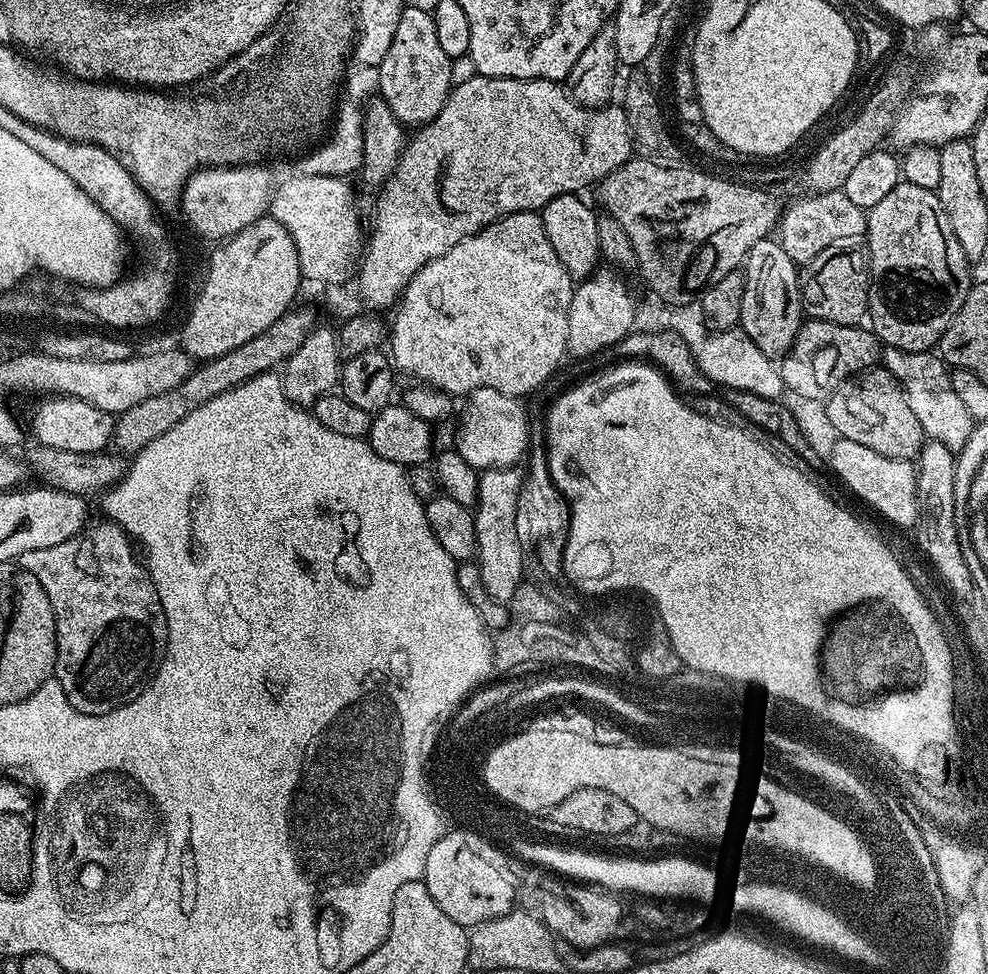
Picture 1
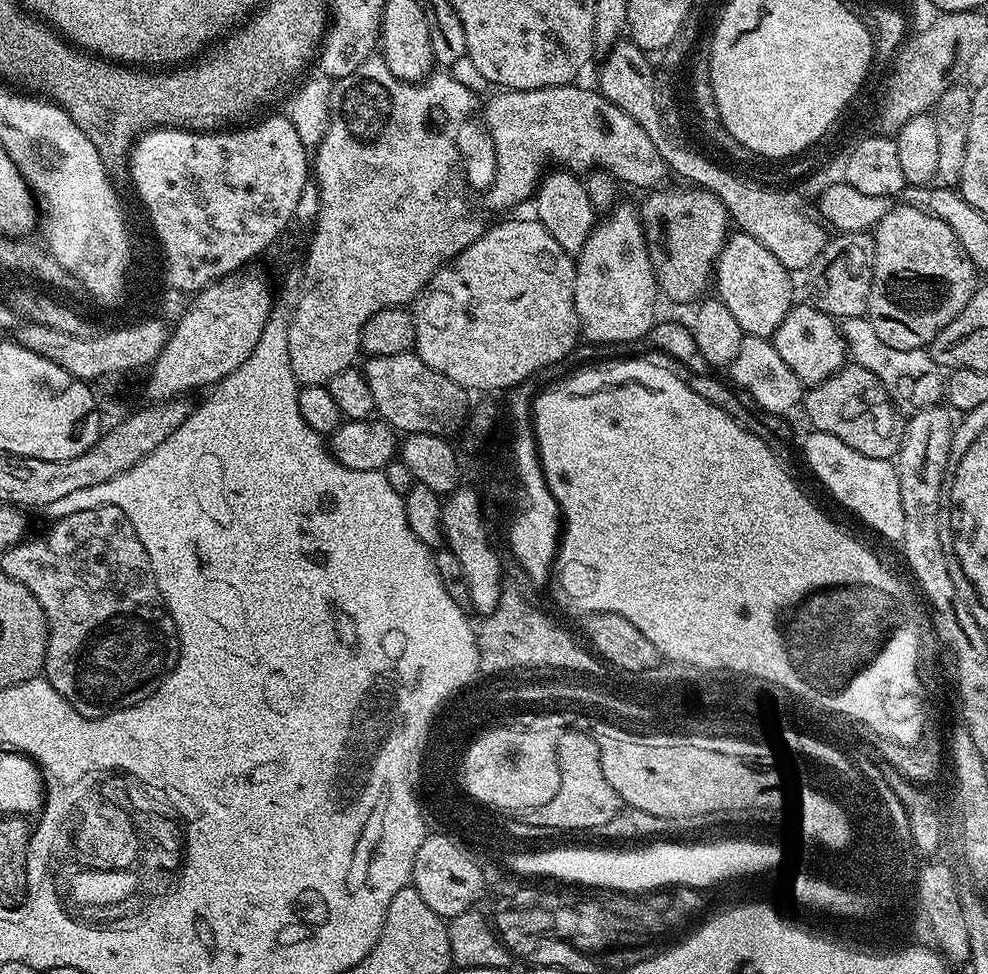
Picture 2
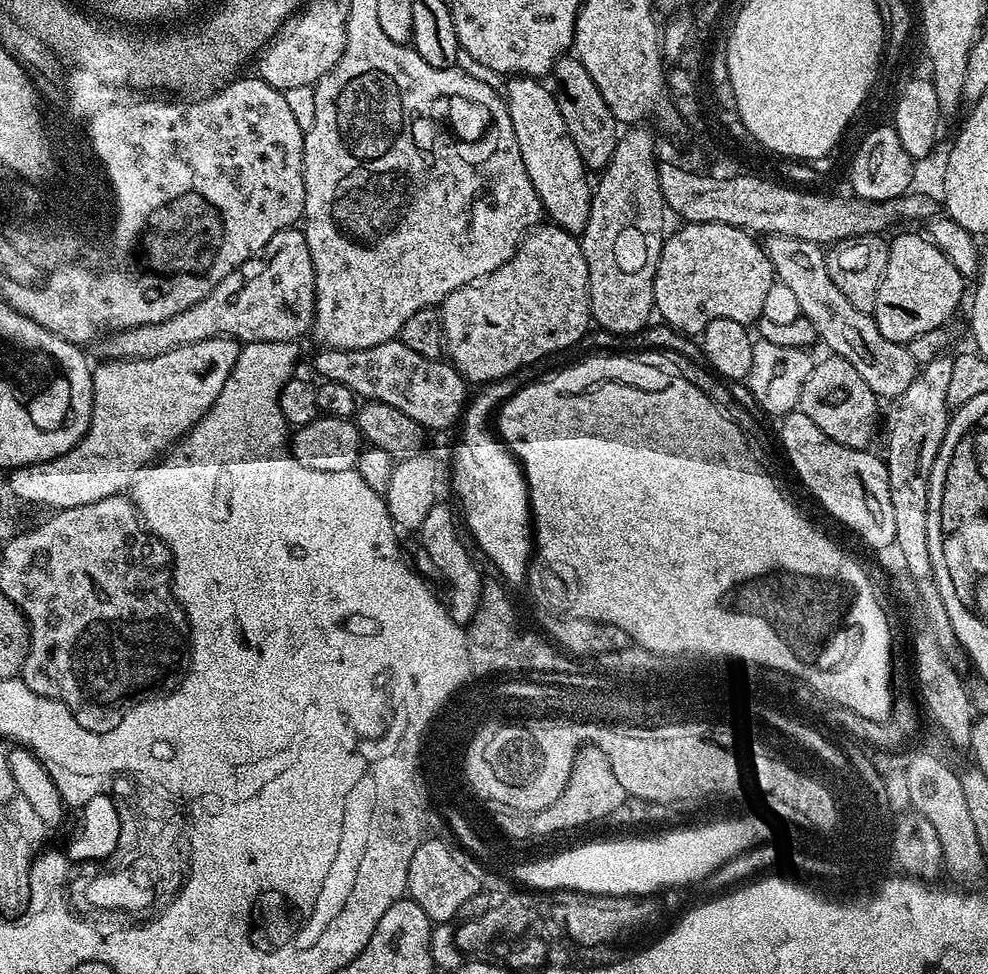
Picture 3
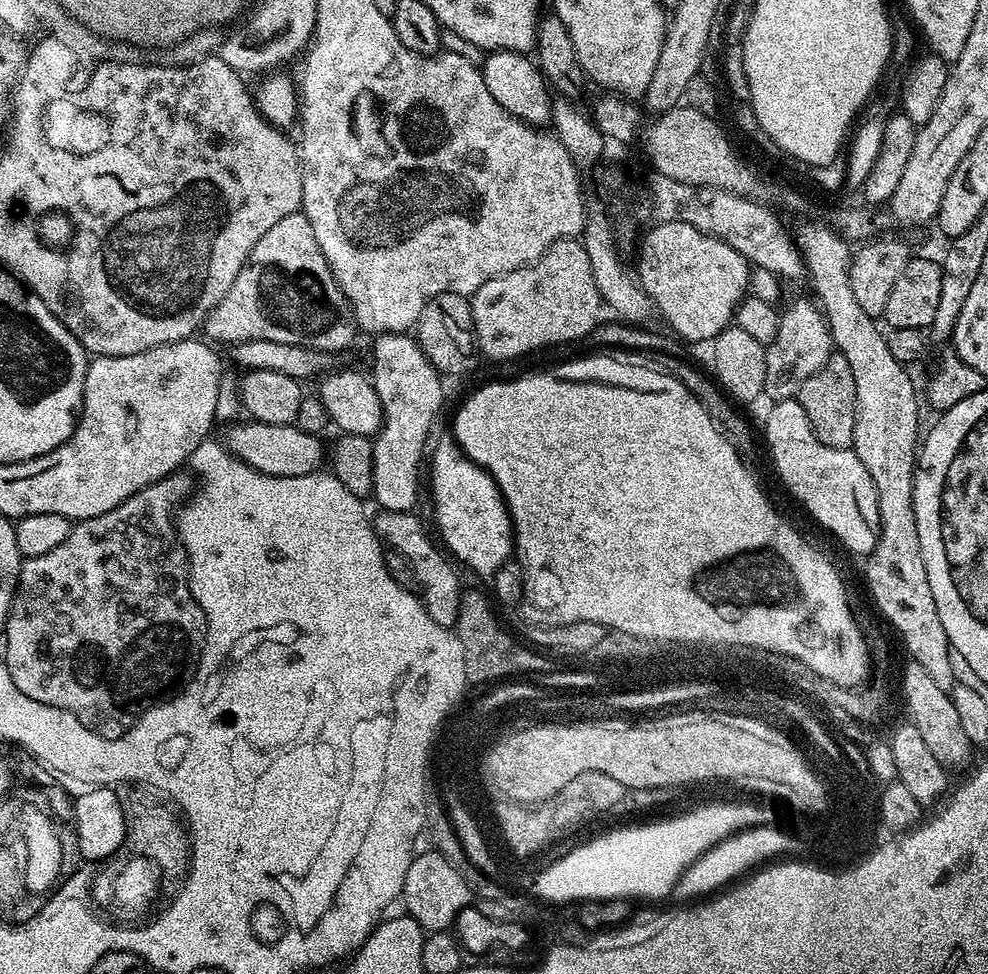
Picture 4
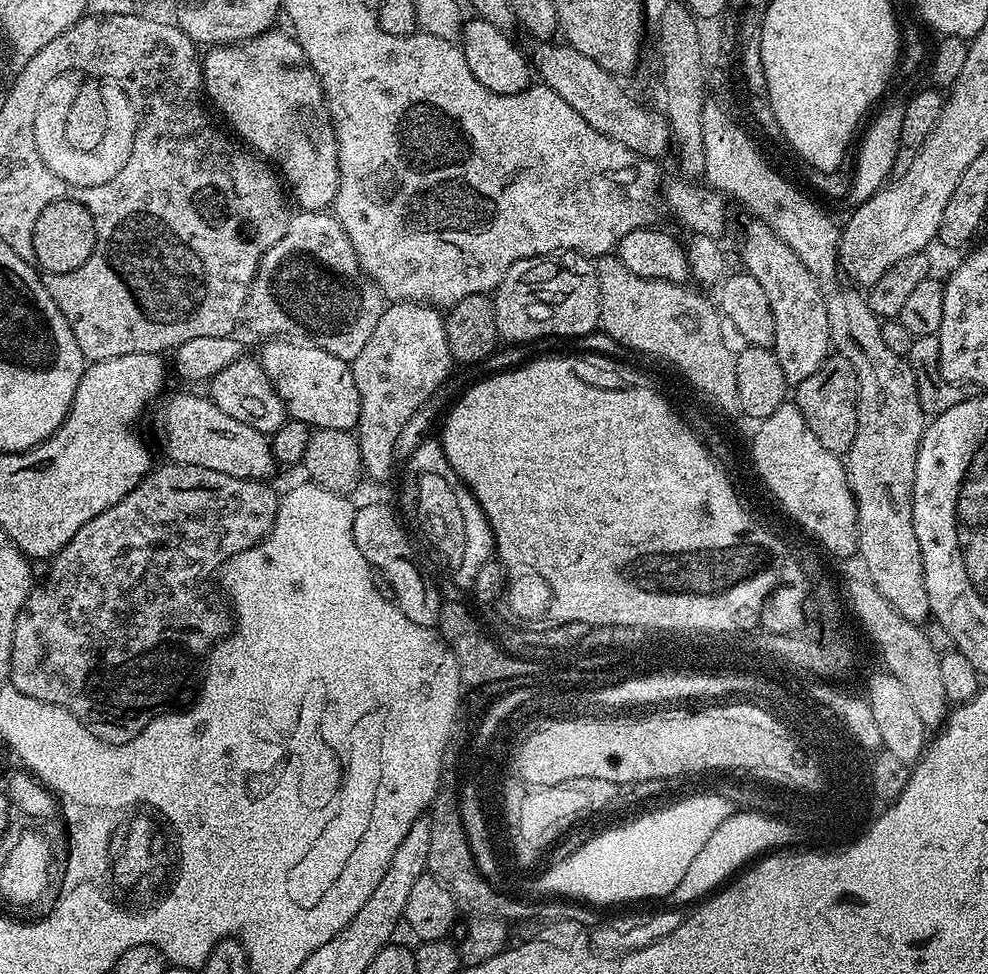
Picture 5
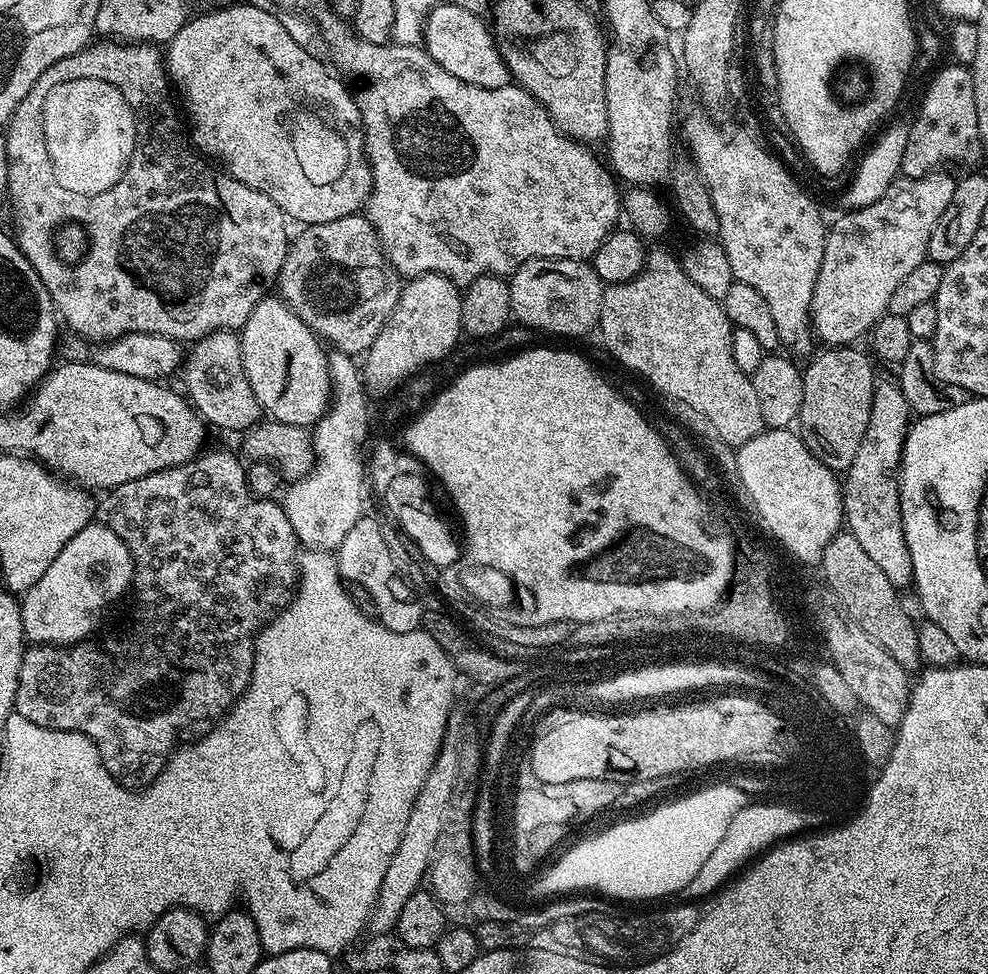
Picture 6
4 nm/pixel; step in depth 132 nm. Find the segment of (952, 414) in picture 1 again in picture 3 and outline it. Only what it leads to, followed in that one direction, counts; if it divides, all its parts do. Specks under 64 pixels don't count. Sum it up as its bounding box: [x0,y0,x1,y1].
[763,235,918,398]

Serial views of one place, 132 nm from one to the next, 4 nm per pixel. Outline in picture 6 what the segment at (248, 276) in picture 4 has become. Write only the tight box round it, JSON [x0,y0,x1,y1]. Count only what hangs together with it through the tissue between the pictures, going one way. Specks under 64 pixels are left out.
[278,214,402,358]

